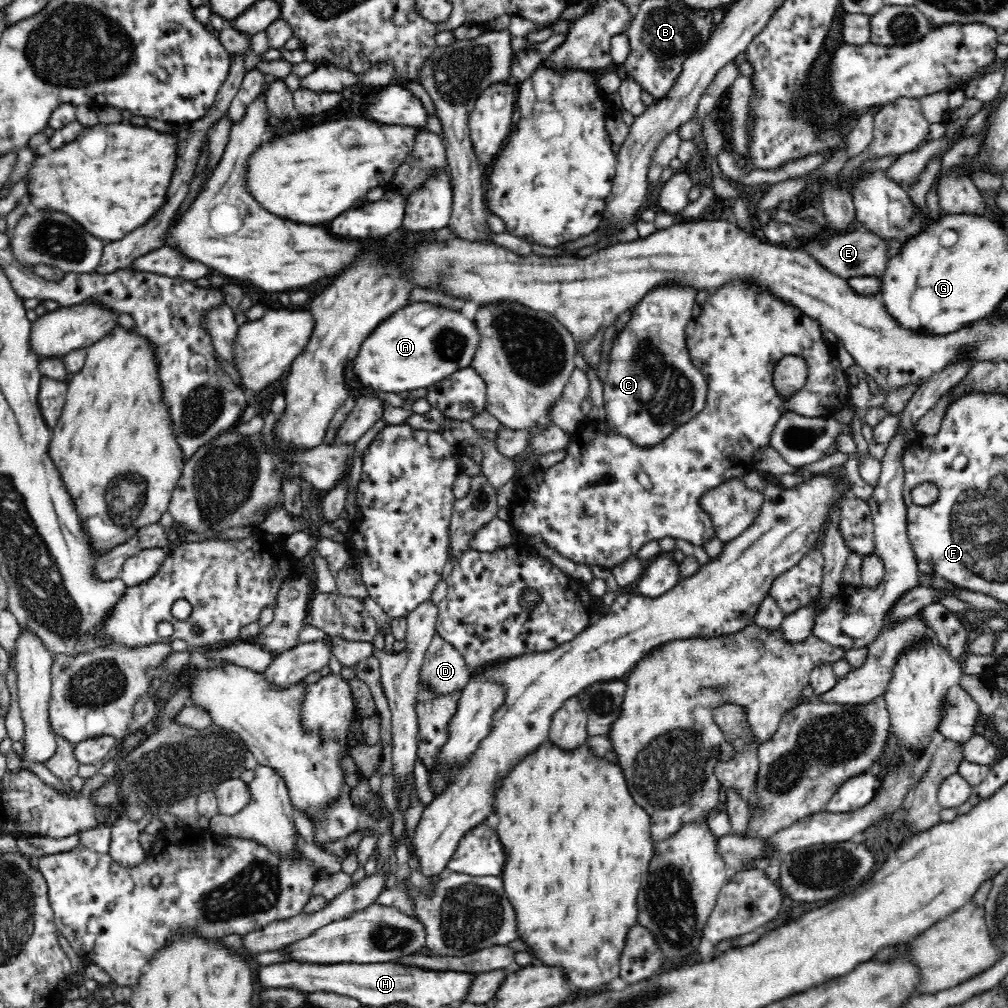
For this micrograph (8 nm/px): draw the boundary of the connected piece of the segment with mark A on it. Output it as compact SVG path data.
M432 302L411 303L367 336L354 359L353 370L361 382L374 391L400 393L427 389L454 372L470 367L480 339L475 319L470 320L462 311Z

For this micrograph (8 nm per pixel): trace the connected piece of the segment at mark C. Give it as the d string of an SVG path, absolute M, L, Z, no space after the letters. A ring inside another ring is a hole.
M666 285L665 287L658 287L651 290L634 308L631 312L631 318L628 320L626 327L619 332L613 340L611 353L609 355L608 370L603 382L603 398L605 408L606 427L610 431L614 431L630 440L640 447L652 448L660 444L664 439L667 439L678 427L685 425L694 416L704 410L707 403L707 382L703 374L696 368L692 362L690 353L687 349L687 324L693 320L692 306L695 305L694 298L696 298L696 291L688 289L688 287L674 287L674 285Z

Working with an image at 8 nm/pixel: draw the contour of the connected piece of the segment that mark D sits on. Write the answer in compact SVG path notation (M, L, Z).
M438 633L434 635L420 671L420 681L424 689L432 691L432 695L451 695L461 692L471 679L471 670L458 650L442 639Z

